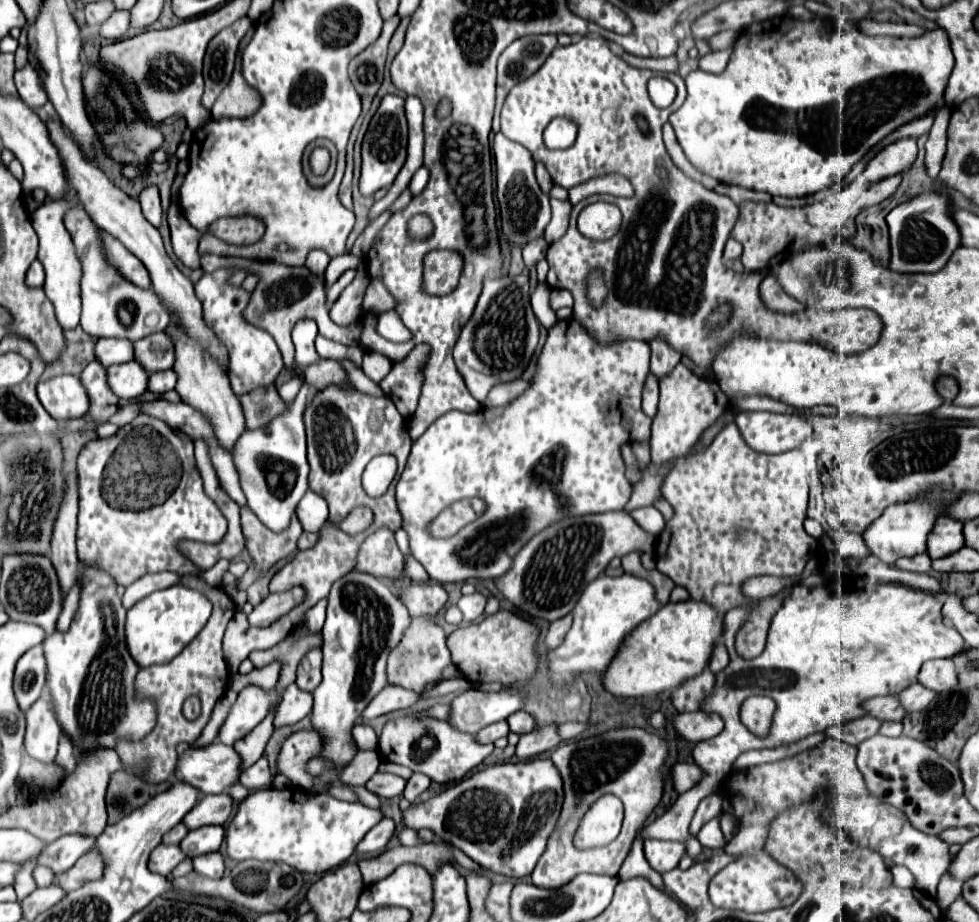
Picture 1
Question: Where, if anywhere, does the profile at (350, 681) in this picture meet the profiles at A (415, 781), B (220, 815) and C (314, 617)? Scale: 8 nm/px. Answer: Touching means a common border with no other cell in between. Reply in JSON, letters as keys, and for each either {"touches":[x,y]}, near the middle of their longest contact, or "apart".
{"A":"apart","B":"apart","C":{"touches":[324,614]}}

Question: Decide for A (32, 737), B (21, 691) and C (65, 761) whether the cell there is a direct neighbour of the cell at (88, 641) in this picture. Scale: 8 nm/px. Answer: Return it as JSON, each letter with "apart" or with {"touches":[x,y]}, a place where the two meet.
{"A":{"touches":[54,713]},"B":{"touches":[45,664]},"C":{"touches":[70,739]}}

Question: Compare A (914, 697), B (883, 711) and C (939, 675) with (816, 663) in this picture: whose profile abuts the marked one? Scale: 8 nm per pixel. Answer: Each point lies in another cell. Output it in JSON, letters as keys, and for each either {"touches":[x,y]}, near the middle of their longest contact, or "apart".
{"A":{"touches":[905,687]},"B":{"touches":[874,697]},"C":{"touches":[929,660]}}

